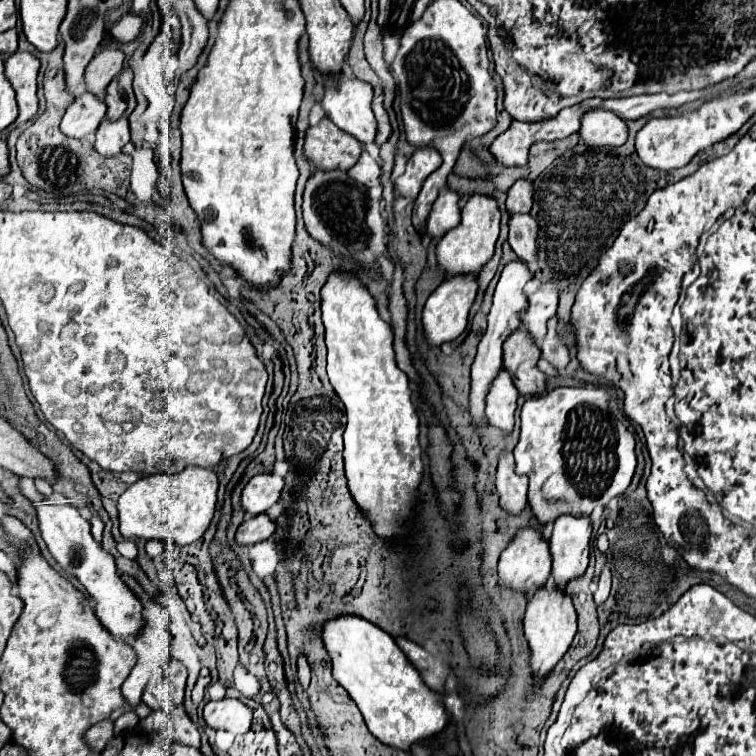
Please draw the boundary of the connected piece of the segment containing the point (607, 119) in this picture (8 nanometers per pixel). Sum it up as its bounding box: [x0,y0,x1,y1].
[580,108,628,148]

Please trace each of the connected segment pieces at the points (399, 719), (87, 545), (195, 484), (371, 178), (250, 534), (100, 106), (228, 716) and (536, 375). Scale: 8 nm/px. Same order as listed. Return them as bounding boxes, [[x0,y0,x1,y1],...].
[[322,614,448,752],[32,496,144,636],[118,466,218,546],[346,150,380,188],[236,514,274,546],[60,92,106,140],[204,698,252,734],[504,330,546,396]]

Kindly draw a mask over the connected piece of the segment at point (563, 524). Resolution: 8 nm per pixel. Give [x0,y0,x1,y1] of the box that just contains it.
[548,516,592,588]

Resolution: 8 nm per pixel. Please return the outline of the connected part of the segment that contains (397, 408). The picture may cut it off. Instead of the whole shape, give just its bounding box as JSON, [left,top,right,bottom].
[320,270,424,538]

